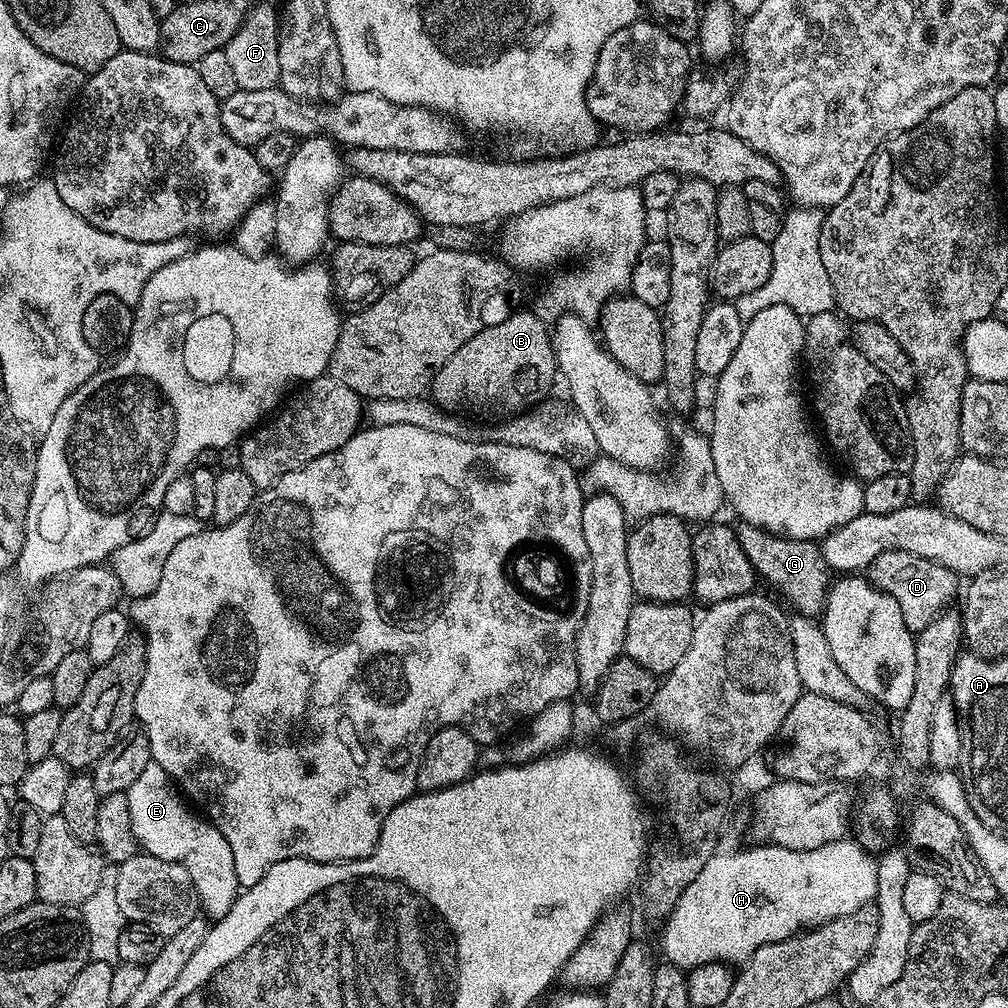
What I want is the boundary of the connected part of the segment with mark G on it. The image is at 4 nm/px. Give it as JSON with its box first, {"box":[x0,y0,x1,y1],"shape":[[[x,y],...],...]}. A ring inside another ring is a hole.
{"box":[736,523,830,618],"shape":[[[741,523],[736,528],[736,537],[750,558],[761,581],[769,580],[801,616],[816,618],[824,611],[830,587],[830,569],[819,547],[811,540],[795,540],[792,537],[776,535],[756,525]]]}

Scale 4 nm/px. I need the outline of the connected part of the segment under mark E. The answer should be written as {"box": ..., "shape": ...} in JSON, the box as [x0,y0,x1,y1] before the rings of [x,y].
{"box":[127,764,242,918],"shape":[[[148,764],[127,793],[131,826],[137,845],[147,855],[186,866],[205,917],[219,918],[226,915],[242,891],[238,873],[234,871],[234,853],[230,850],[230,842],[222,838],[211,820],[200,814],[195,816],[184,805],[185,797],[168,777],[166,770],[162,770],[162,766]]]}

